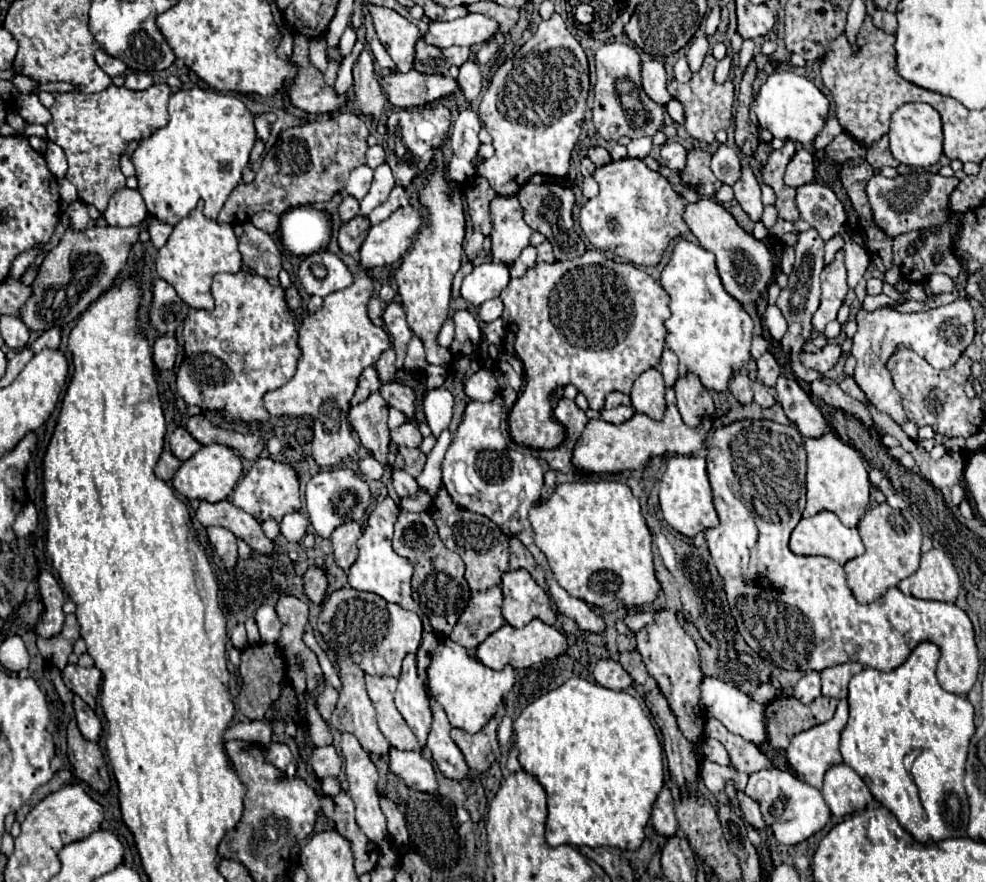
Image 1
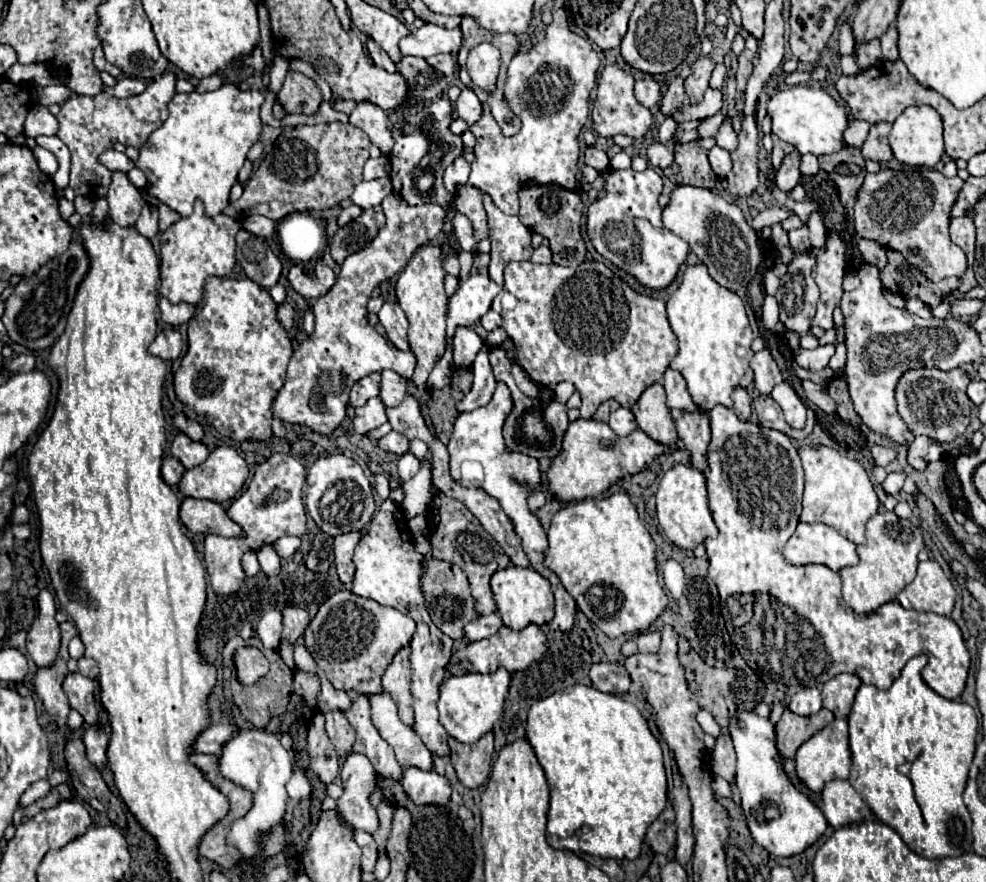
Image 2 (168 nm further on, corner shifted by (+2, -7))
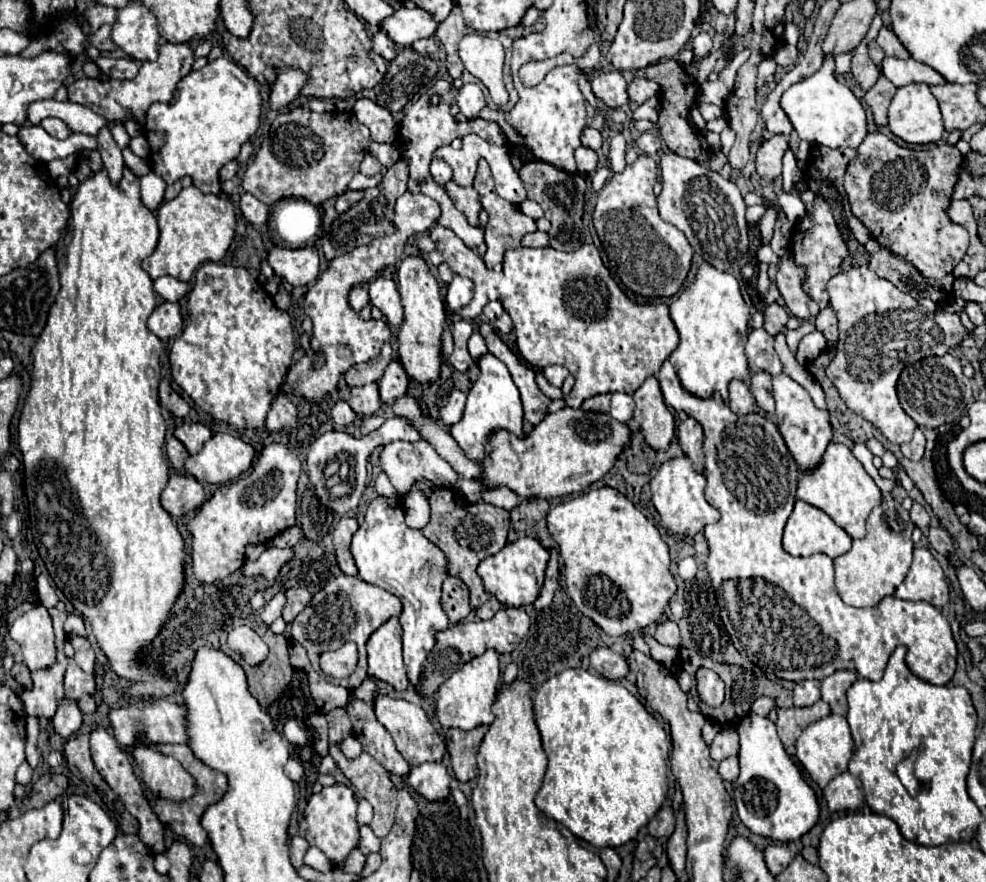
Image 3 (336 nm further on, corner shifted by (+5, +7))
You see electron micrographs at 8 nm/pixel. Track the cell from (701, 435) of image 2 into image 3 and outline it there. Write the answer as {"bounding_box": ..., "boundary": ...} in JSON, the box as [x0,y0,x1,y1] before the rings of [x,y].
{"bounding_box":[677,416,705,472],"boundary":[[[689,416],[687,420],[679,422],[677,438],[679,438],[679,446],[683,448],[685,456],[689,456],[693,460],[695,470],[703,472],[705,454],[703,454],[703,428],[701,428],[701,424]]]}

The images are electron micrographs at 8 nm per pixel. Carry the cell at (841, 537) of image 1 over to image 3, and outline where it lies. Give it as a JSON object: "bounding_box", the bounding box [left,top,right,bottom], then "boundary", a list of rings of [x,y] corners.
{"bounding_box":[783,502,851,558],"boundary":[[[795,502],[795,510],[787,520],[785,534],[783,534],[783,548],[791,556],[811,556],[811,554],[827,554],[831,558],[837,558],[851,550],[851,536],[837,526],[823,510],[807,504],[807,502]]]}

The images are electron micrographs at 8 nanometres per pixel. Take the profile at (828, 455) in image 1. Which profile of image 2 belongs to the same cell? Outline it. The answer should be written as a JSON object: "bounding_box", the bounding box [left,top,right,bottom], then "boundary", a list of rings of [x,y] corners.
{"bounding_box":[800,446,880,544],"boundary":[[[802,446],[800,458],[804,466],[806,486],[802,500],[800,522],[822,522],[836,528],[854,544],[864,544],[864,526],[878,512],[880,500],[872,488],[866,470],[854,458],[828,446]]]}

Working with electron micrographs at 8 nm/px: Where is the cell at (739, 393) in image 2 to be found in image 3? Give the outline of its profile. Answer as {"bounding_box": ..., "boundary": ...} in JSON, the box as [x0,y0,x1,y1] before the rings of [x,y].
{"bounding_box":[729,380,755,416],"boundary":[[[741,380],[729,382],[729,406],[737,416],[749,414],[755,406],[755,398],[753,398],[749,386],[743,384]]]}

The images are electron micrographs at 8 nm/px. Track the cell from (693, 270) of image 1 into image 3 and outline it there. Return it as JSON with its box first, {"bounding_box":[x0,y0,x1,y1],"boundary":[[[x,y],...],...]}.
{"bounding_box":[669,262,751,398],"boundary":[[[703,262],[697,268],[695,280],[691,284],[685,284],[683,290],[679,294],[675,294],[675,298],[669,304],[669,312],[671,312],[671,320],[675,322],[675,328],[679,332],[679,338],[681,338],[679,346],[669,356],[669,362],[677,368],[677,376],[683,384],[683,388],[699,398],[709,398],[713,392],[721,392],[721,396],[727,398],[727,384],[733,378],[737,378],[737,380],[749,378],[749,366],[747,366],[743,348],[745,348],[747,334],[749,334],[751,314],[739,292],[739,284],[737,284],[735,276],[729,272],[719,272],[711,264]]]}

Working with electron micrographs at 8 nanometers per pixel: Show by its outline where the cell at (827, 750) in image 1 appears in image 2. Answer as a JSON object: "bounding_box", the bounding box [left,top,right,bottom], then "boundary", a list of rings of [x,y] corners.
{"bounding_box":[796,720,852,792],"boundary":[[[834,720],[832,724],[828,724],[828,728],[822,728],[820,732],[816,732],[816,736],[804,742],[796,754],[798,778],[812,792],[822,792],[822,788],[830,780],[848,780],[850,768],[852,768],[852,756],[850,756],[850,746],[848,746],[848,722],[846,720]]]}

